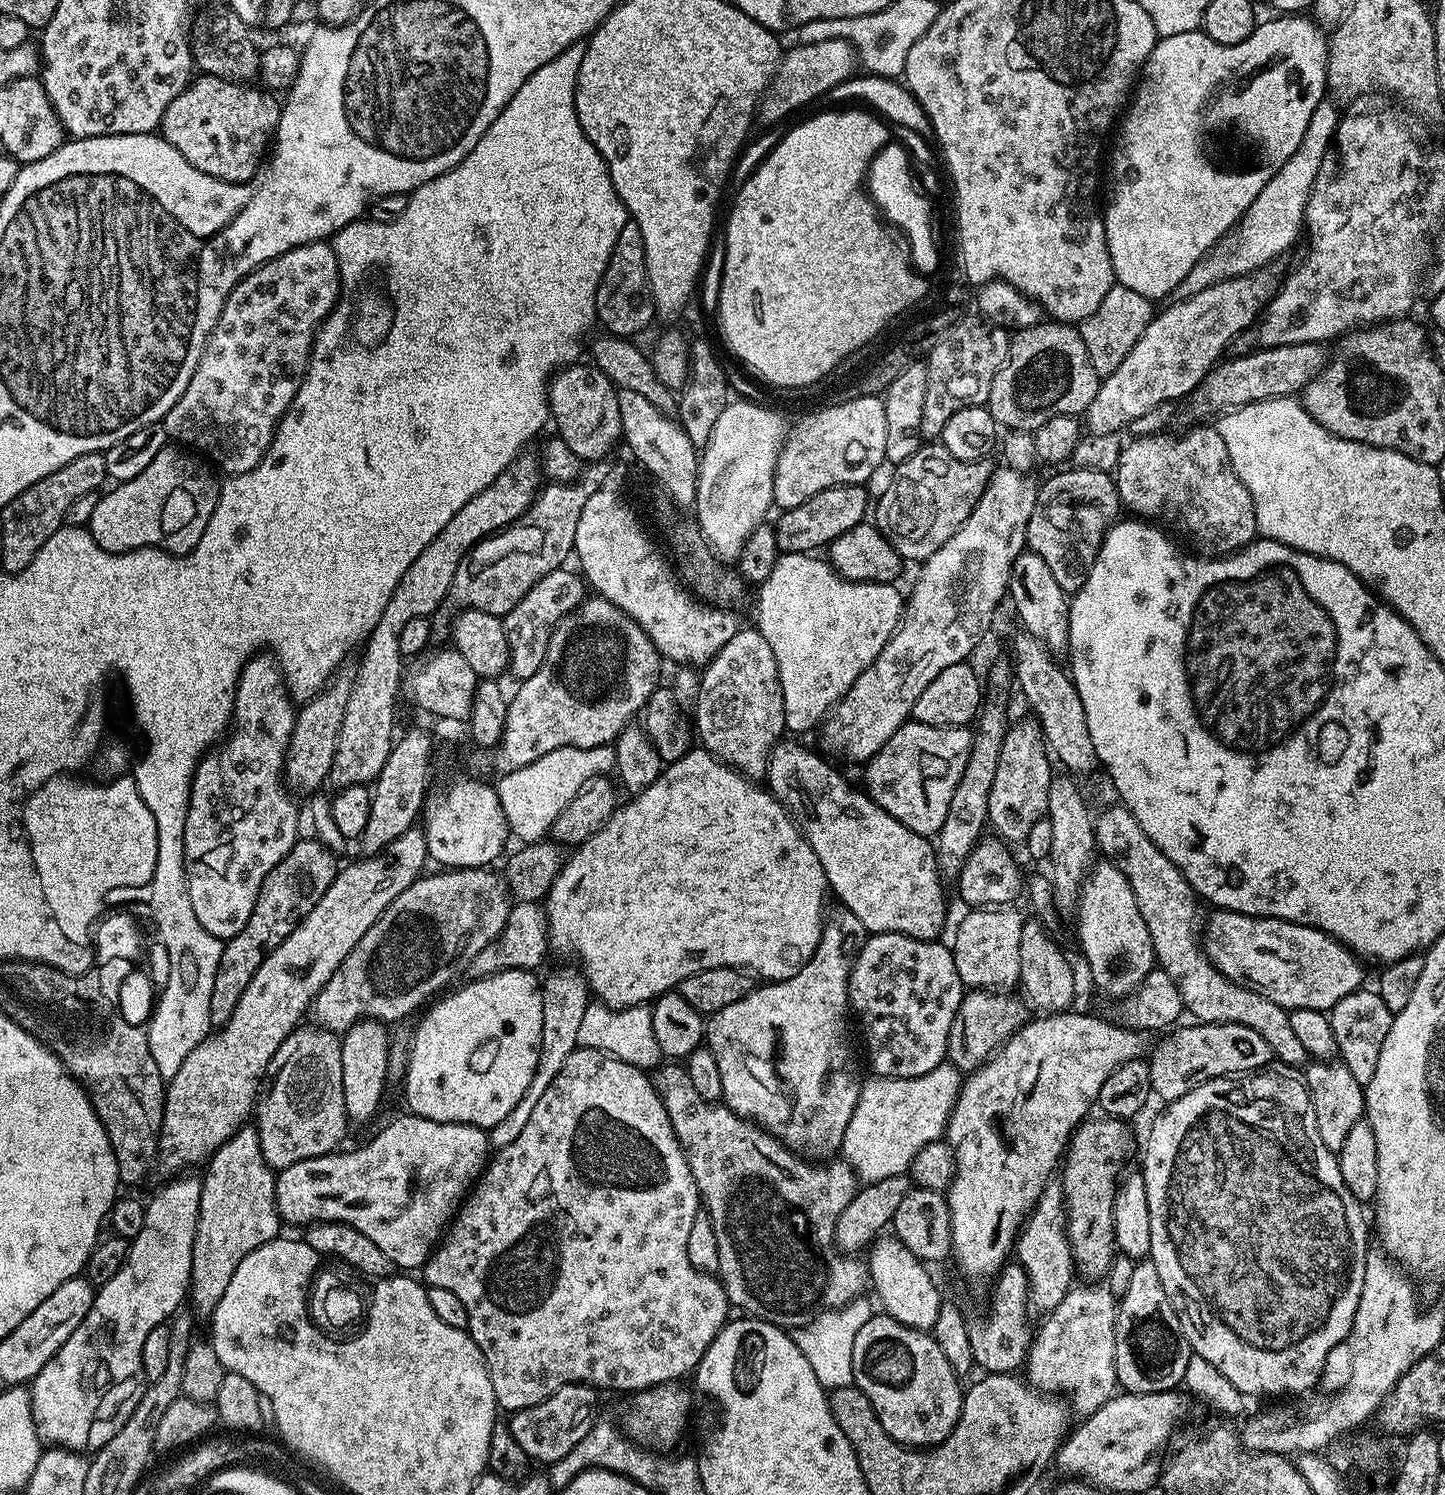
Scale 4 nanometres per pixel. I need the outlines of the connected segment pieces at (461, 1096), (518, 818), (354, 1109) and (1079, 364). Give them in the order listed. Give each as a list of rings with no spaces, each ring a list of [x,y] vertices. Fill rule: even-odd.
[[[526,968],[497,970],[490,976],[473,979],[473,984],[457,992],[449,991],[445,1000],[437,999],[423,1013],[425,1016],[412,1036],[404,1082],[407,1111],[411,1115],[443,1124],[473,1124],[487,1130],[502,1122],[502,1118],[518,1106],[534,1078],[542,1046],[543,990],[541,977],[536,975]]]
[[[603,744],[597,748],[559,748],[538,758],[530,766],[501,775],[498,791],[506,814],[509,833],[520,842],[545,839],[552,831],[554,818],[566,810],[566,802],[595,776],[608,776],[616,767],[615,747]]]
[[[359,1020],[340,1041],[342,1054],[342,1090],[346,1098],[346,1114],[353,1125],[364,1124],[376,1116],[384,1100],[384,1087],[388,1084],[388,1032],[379,1020]]]
[[[1041,322],[1032,328],[1019,329],[1011,337],[1008,357],[990,386],[986,407],[1001,429],[1033,433],[1038,426],[1042,426],[1042,422],[1050,422],[1050,418],[1087,413],[1088,407],[1094,402],[1094,394],[1100,388],[1100,381],[1101,377],[1097,376],[1090,362],[1090,354],[1086,354],[1086,342],[1082,342],[1079,327],[1059,322]]]

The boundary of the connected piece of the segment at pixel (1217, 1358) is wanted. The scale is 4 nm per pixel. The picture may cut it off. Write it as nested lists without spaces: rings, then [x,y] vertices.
[[[1261,1070],[1255,1074],[1244,1074],[1239,1078],[1235,1076],[1219,1076],[1213,1080],[1207,1080],[1205,1084],[1199,1084],[1194,1090],[1190,1090],[1182,1098],[1171,1101],[1167,1105],[1168,1108],[1156,1121],[1152,1124],[1152,1129],[1148,1132],[1148,1141],[1144,1144],[1144,1165],[1142,1171],[1144,1181],[1146,1182],[1146,1203],[1150,1205],[1150,1250],[1148,1256],[1154,1262],[1154,1266],[1158,1266],[1158,1278],[1162,1278],[1162,1286],[1166,1289],[1166,1294],[1170,1298],[1170,1302],[1174,1306],[1174,1310],[1181,1318],[1184,1325],[1184,1333],[1188,1339],[1188,1345],[1192,1347],[1195,1355],[1206,1358],[1206,1362],[1210,1362],[1210,1366],[1214,1366],[1218,1370],[1222,1370],[1222,1374],[1226,1374],[1226,1378],[1230,1378],[1230,1382],[1245,1397],[1248,1396],[1280,1396],[1276,1398],[1284,1398],[1287,1392],[1300,1392],[1296,1394],[1304,1394],[1321,1383],[1322,1373],[1324,1371],[1324,1363],[1326,1358],[1336,1346],[1342,1343],[1344,1339],[1352,1332],[1352,1323],[1354,1316],[1358,1310],[1358,1302],[1362,1298],[1362,1282],[1364,1281],[1364,1257],[1370,1251],[1368,1245],[1368,1232],[1370,1236],[1370,1228],[1364,1225],[1364,1220],[1360,1217],[1361,1201],[1354,1198],[1354,1194],[1350,1194],[1350,1190],[1346,1190],[1346,1186],[1342,1180],[1342,1170],[1338,1170],[1338,1162],[1336,1161],[1336,1153],[1326,1150],[1326,1146],[1322,1146],[1322,1138],[1313,1135],[1309,1140],[1304,1140],[1304,1135],[1310,1132],[1310,1101],[1308,1099],[1308,1085],[1304,1083],[1299,1075],[1291,1076],[1291,1071],[1280,1070],[1284,1072],[1272,1072],[1273,1070]]]

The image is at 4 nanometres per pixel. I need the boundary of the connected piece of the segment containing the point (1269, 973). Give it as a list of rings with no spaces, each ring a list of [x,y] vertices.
[[[1223,910],[1213,911],[1213,916],[1207,917],[1204,931],[1202,933],[1202,947],[1204,953],[1208,955],[1208,960],[1222,974],[1226,974],[1226,978],[1230,978],[1235,984],[1245,984],[1246,987],[1252,988],[1258,994],[1262,994],[1266,998],[1270,998],[1270,1002],[1274,1002],[1278,1006],[1286,1009],[1305,1008],[1306,1010],[1318,1010],[1327,1013],[1338,1002],[1342,1002],[1342,998],[1346,998],[1346,994],[1354,994],[1361,991],[1364,980],[1364,968],[1361,957],[1355,952],[1351,952],[1349,948],[1345,948],[1340,941],[1335,940],[1333,936],[1328,936],[1324,932],[1319,932],[1317,928],[1308,928],[1305,924],[1295,924],[1289,920],[1275,920],[1269,916],[1247,916],[1241,912],[1226,912]]]

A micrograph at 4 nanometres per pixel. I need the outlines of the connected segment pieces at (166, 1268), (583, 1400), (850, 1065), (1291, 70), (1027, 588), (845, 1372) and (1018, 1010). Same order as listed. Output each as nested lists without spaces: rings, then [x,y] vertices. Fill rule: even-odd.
[[[137,1237],[131,1241],[119,1270],[95,1291],[86,1318],[30,1382],[32,1418],[41,1443],[68,1451],[96,1452],[128,1421],[146,1387],[142,1366],[146,1336],[169,1321],[187,1297],[192,1277],[188,1252],[193,1248],[184,1248],[184,1244],[140,1244]]]
[[[567,1384],[538,1406],[511,1413],[510,1427],[514,1438],[534,1462],[541,1460],[544,1466],[551,1466],[555,1460],[566,1458],[566,1454],[590,1434],[601,1415],[600,1396],[601,1393],[590,1384]]]
[[[836,906],[833,912],[831,909],[827,913],[824,933],[818,942],[818,950],[812,955],[810,962],[806,962],[806,966],[802,966],[802,970],[798,970],[798,974],[794,974],[794,978],[764,982],[759,985],[761,988],[753,987],[742,998],[738,998],[738,1002],[730,1002],[730,1006],[711,1013],[706,1024],[706,1046],[712,1051],[714,1058],[718,1058],[718,1071],[722,1073],[723,1103],[727,1104],[729,1110],[734,1114],[760,1125],[767,1132],[771,1132],[772,1135],[784,1141],[789,1148],[808,1158],[828,1158],[843,1149],[846,1128],[850,1126],[854,1106],[860,1097],[862,1075],[860,1076],[860,1068],[856,1065],[856,1052],[852,1049],[851,1042],[848,1041],[848,1016],[850,1020],[848,979],[852,973],[852,961],[858,951],[858,945],[865,939],[865,936],[862,922],[858,922],[858,918],[854,918],[854,914],[850,914],[848,908]]]
[[[1280,14],[1275,18],[1277,20],[1268,20],[1265,24],[1264,21],[1257,23],[1255,30],[1237,44],[1219,44],[1203,30],[1197,30],[1159,37],[1154,50],[1150,50],[1148,61],[1143,66],[1130,103],[1115,133],[1116,145],[1112,148],[1112,193],[1108,196],[1108,205],[1105,203],[1102,208],[1106,246],[1110,250],[1110,262],[1114,266],[1116,283],[1142,294],[1142,298],[1159,302],[1163,296],[1171,297],[1175,293],[1178,284],[1190,274],[1195,264],[1232,231],[1250,210],[1251,204],[1262,188],[1270,182],[1270,178],[1274,177],[1279,168],[1294,154],[1302,141],[1306,126],[1310,123],[1314,108],[1326,99],[1330,40],[1325,29],[1317,24],[1315,19],[1304,14]]]
[[[1030,550],[1022,551],[1018,558],[1014,558],[1014,566],[1010,570],[1008,579],[1007,595],[1012,596],[1012,604],[1020,615],[1023,631],[1029,632],[1046,651],[1051,652],[1053,657],[1060,658],[1068,651],[1068,639],[1070,638],[1070,614],[1068,606],[1070,603],[1069,593],[1058,586],[1054,574],[1050,574],[1050,566],[1038,558]]]
[[[868,1298],[854,1299],[845,1308],[833,1308],[823,1312],[811,1323],[795,1329],[794,1339],[798,1350],[806,1354],[806,1362],[810,1362],[810,1370],[814,1370],[818,1382],[825,1390],[846,1388],[853,1383],[854,1340],[858,1338],[862,1326],[866,1326],[866,1322],[870,1322],[874,1315],[873,1301],[869,1300]]]
[[[992,990],[965,991],[960,1015],[954,1018],[954,1026],[950,1026],[947,1055],[950,1063],[961,1073],[971,1074],[981,1068],[1029,1019],[1029,1005],[1019,995],[1010,995],[1014,994],[997,994]]]

